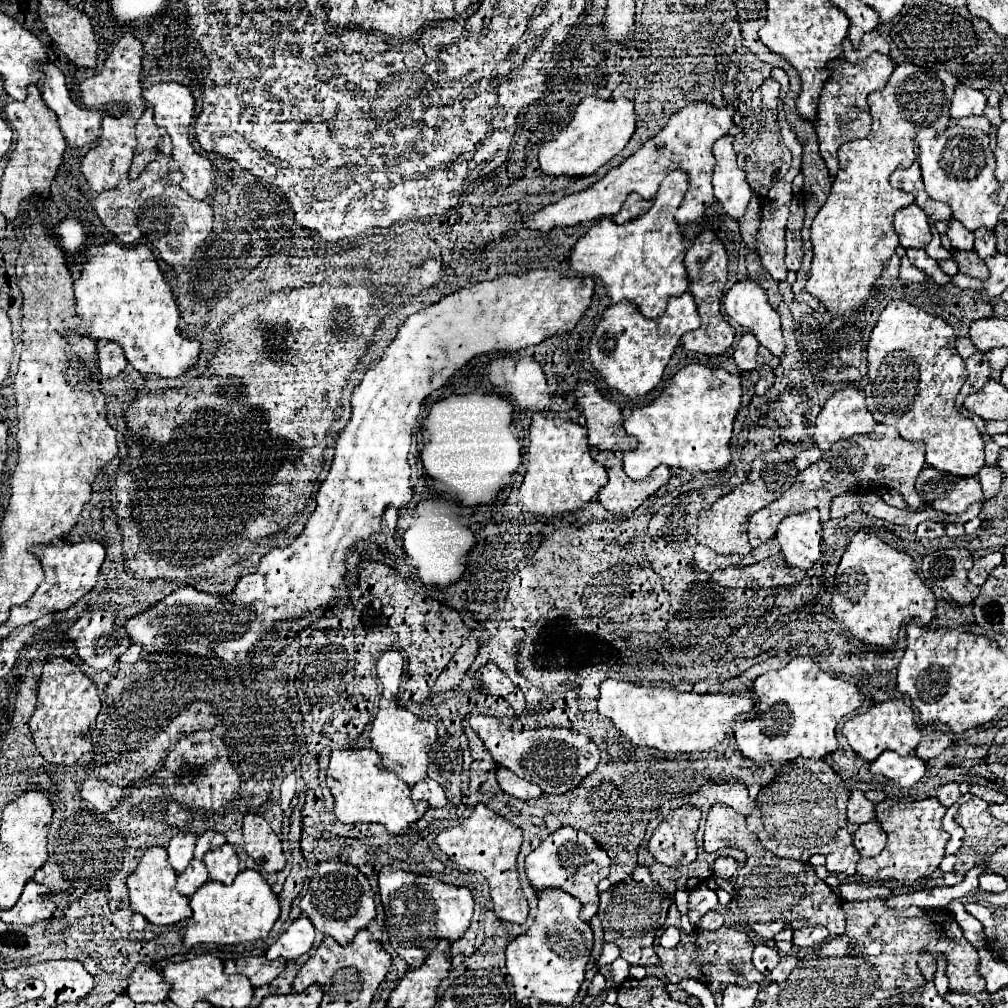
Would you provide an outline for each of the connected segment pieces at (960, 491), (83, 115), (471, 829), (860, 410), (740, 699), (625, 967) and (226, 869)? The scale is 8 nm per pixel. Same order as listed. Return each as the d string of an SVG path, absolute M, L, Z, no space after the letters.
M924 468L916 480L916 492L934 510L962 514L976 502L986 502L978 476L948 476L934 468Z
M50 62L42 68L44 82L42 82L42 98L50 110L56 112L60 130L72 148L90 146L100 136L100 110L84 110L76 106L68 94L64 74Z
M478 804L470 818L466 818L460 826L442 830L436 836L438 848L458 866L464 866L472 872L482 874L490 884L490 894L494 902L494 912L504 922L524 924L528 918L528 902L520 890L516 856L522 844L522 830L516 828L510 820L494 814L484 804Z
M844 388L836 392L816 418L814 444L826 452L834 442L852 438L854 434L868 434L874 430L872 412L866 408L864 392L858 388Z
M604 680L600 684L600 696L598 699L598 712L605 718L612 719L616 728L624 735L624 743L628 741L639 747L655 748L664 752L704 752L720 744L724 738L730 740L733 734L733 723L738 716L753 710L755 701L745 696L736 694L694 694L694 692L676 692L676 690L664 690L664 688L642 688L624 680Z
M618 958L612 962L612 980L616 984L620 984L624 978L628 978L628 972L630 972L630 964L624 958Z
M230 844L220 846L218 850L212 850L204 856L206 868L210 872L210 880L222 882L222 884L232 884L236 874L240 872L238 868L238 856Z

